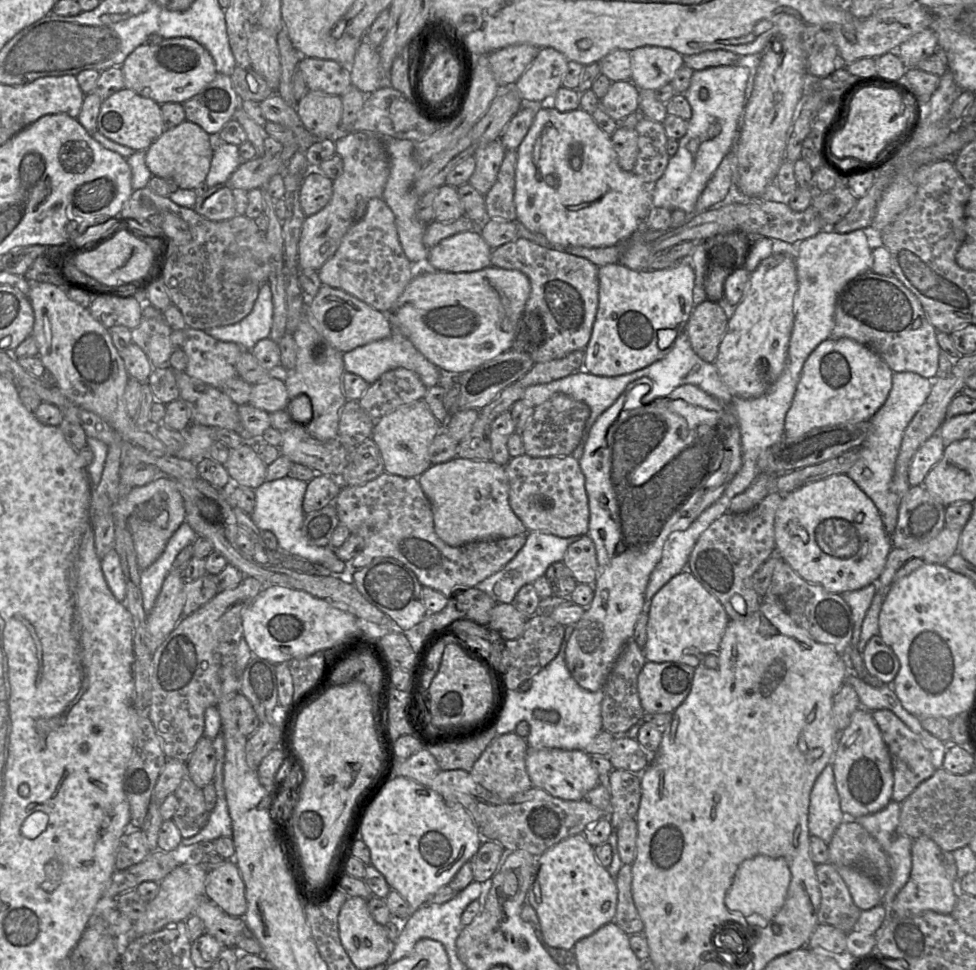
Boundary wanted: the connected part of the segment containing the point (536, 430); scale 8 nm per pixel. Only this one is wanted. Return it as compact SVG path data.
M555 393L534 408L527 425L520 431L524 454L530 457L568 456L582 439L585 424L590 416L589 407L563 393Z

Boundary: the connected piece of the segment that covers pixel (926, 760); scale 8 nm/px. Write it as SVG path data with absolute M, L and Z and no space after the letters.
M888 709L871 712L879 727L883 740L887 745L893 772L892 801L902 803L923 781L935 772L929 750L923 744L921 737L909 729L905 723Z

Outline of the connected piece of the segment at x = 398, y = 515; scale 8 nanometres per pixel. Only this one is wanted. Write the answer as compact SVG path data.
M386 471L377 478L360 486L342 485L334 503L340 523L351 533L357 533L365 540L363 551L352 559L352 565L361 569L376 557L391 557L405 564L416 575L422 586L435 589L451 598L456 593L476 587L480 582L500 571L522 549L527 534L511 538L482 540L462 546L450 546L435 533L430 501L424 494L418 478L401 477Z

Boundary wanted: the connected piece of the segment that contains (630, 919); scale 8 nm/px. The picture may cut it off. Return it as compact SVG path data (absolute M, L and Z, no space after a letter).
M623 864L615 880L618 897L613 921L628 935L643 934L644 924L632 896L631 864Z

